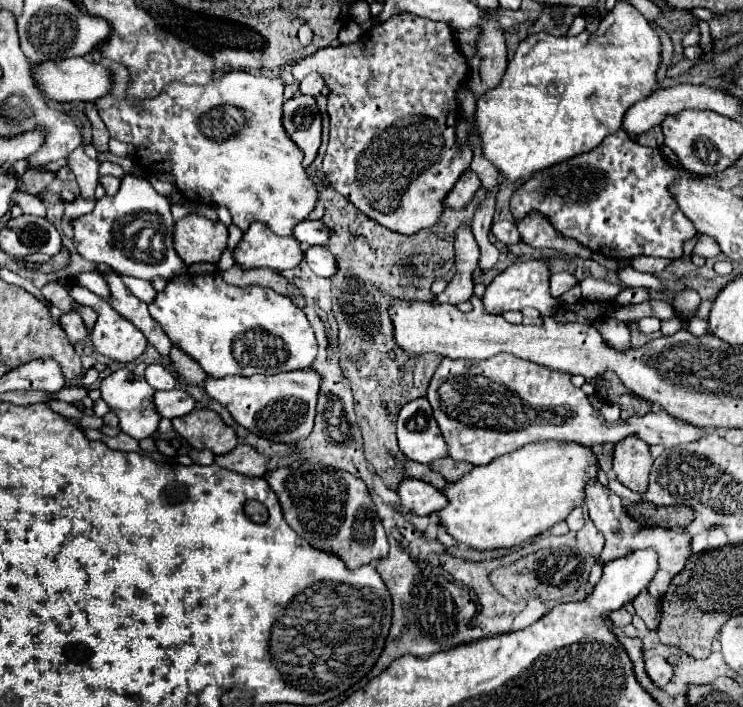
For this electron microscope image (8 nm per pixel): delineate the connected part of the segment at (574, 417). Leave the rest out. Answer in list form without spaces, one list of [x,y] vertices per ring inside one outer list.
[[[508,354],[492,356],[484,362],[444,358],[432,376],[426,398],[446,440],[448,458],[474,466],[484,466],[498,456],[542,440],[594,446],[604,442],[616,444],[628,436],[636,436],[648,446],[662,444],[664,448],[672,448],[704,436],[704,430],[692,428],[682,420],[672,420],[662,408],[646,416],[608,422],[592,408],[582,388],[570,382],[568,374],[552,372],[550,368]]]

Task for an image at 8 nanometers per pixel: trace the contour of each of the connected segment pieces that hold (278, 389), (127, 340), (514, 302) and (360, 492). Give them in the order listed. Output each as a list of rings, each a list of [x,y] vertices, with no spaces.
[[[296,370],[296,372],[276,374],[276,376],[256,374],[248,378],[246,376],[224,376],[224,378],[208,376],[202,388],[212,400],[228,408],[228,412],[240,426],[272,442],[294,444],[304,440],[312,432],[318,388],[320,388],[320,374],[312,370]]]
[[[78,284],[70,288],[70,296],[76,302],[84,306],[92,306],[96,308],[96,312],[100,312],[100,320],[96,322],[96,328],[90,334],[90,340],[98,354],[126,364],[136,360],[144,352],[148,344],[144,340],[144,334],[136,326],[132,326],[128,320],[124,320],[116,310],[112,310],[108,302],[104,302],[102,298],[92,294],[88,288]]]
[[[530,260],[530,262],[514,262],[502,274],[498,274],[484,294],[484,306],[492,314],[502,314],[508,310],[522,310],[532,306],[542,312],[542,316],[550,316],[556,310],[556,300],[550,294],[550,262],[548,260]]]
[[[302,462],[300,466],[266,472],[266,480],[268,484],[272,482],[272,490],[280,500],[284,520],[290,528],[310,546],[336,554],[348,570],[388,556],[386,532],[370,500],[368,488],[360,478],[342,470]]]

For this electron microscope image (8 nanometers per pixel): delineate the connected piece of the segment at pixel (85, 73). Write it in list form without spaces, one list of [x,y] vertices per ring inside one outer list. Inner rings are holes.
[[[68,58],[68,60],[48,60],[34,70],[34,80],[42,88],[42,92],[56,102],[94,102],[112,90],[112,74],[100,64],[88,62],[86,58]]]

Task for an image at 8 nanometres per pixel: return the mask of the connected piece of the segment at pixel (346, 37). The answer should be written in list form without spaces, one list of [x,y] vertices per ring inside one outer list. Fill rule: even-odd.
[[[348,22],[342,30],[340,30],[340,42],[342,44],[350,44],[350,42],[356,42],[358,38],[360,38],[360,34],[362,34],[362,26],[360,24],[356,24],[356,22]]]

